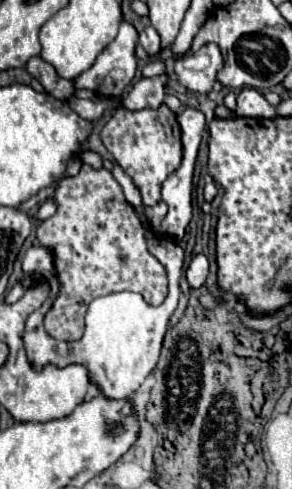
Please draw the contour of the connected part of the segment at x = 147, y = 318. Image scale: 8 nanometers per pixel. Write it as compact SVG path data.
M148 235L148 251L166 267L168 281L170 281L170 291L168 291L166 301L158 307L152 307L144 301L142 295L132 293L132 291L98 297L88 307L86 331L82 339L74 343L56 341L44 329L44 315L46 315L46 309L50 309L56 299L59 284L56 276L48 280L50 285L48 301L28 317L26 329L24 329L26 353L36 369L48 363L56 363L58 367L64 367L68 363L84 363L84 367L88 367L90 379L94 379L98 387L102 389L102 393L108 395L110 399L132 397L138 391L138 387L144 383L144 379L152 373L152 369L158 363L170 317L178 305L178 295L180 295L178 279L182 275L182 261L184 261L182 247L160 235Z

